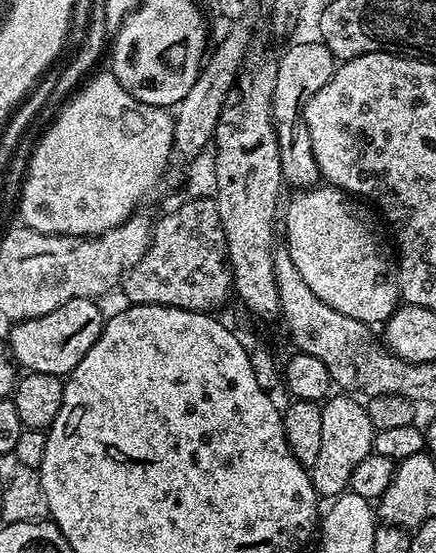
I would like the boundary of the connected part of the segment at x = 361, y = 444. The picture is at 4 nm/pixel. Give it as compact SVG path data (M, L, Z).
M331 395L321 405L321 448L317 454L317 463L309 466L311 482L315 492L323 499L334 499L351 484L351 476L357 463L373 451L376 430L367 414L366 404L362 400L354 401L354 396Z

